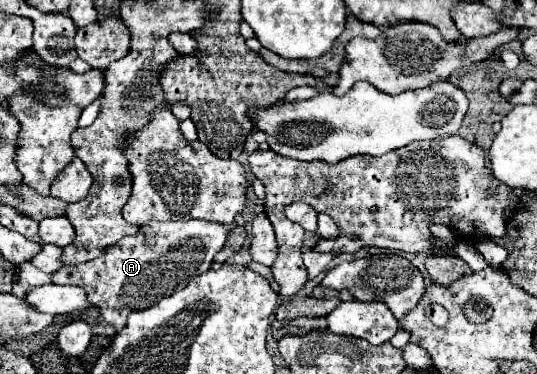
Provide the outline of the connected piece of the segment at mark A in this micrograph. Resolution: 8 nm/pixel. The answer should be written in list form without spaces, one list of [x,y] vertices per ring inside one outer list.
[[[174,220],[174,222],[152,222],[142,226],[136,236],[122,238],[116,246],[110,246],[102,256],[78,264],[62,266],[54,272],[54,284],[72,284],[86,290],[92,306],[98,306],[102,318],[122,330],[126,318],[134,310],[152,306],[164,296],[174,294],[190,278],[208,272],[216,252],[226,244],[230,228],[226,224],[208,220]]]

